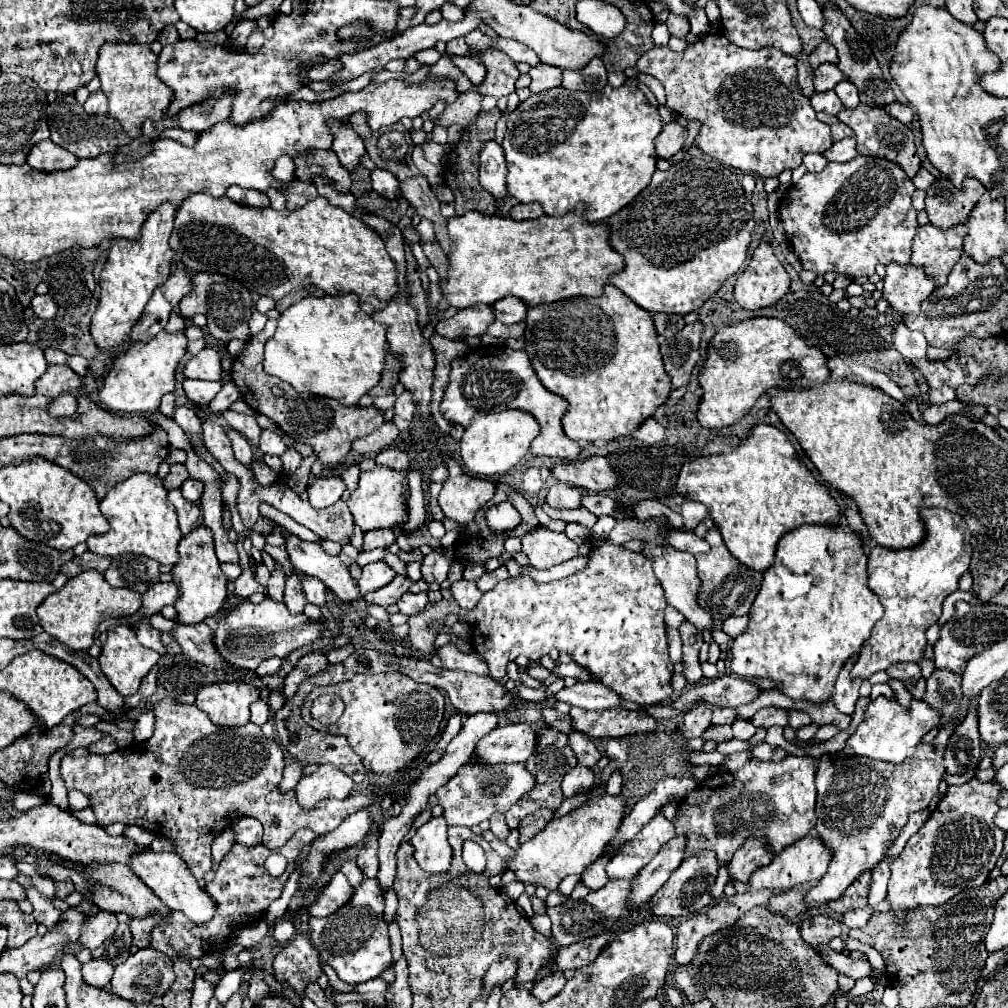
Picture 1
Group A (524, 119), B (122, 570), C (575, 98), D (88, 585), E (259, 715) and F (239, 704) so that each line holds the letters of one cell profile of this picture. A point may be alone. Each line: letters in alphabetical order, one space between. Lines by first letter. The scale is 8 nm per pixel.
A C
B
D
E
F

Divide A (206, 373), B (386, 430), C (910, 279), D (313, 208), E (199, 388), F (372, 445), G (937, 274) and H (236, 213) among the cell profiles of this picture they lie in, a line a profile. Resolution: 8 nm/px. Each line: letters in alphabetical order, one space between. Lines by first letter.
A
B F
C
D H
E
G

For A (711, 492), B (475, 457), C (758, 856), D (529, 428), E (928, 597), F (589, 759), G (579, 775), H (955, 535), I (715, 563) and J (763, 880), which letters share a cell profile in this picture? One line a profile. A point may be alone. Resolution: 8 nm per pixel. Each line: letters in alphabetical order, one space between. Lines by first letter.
A
B D
C
E H
F
G
I
J

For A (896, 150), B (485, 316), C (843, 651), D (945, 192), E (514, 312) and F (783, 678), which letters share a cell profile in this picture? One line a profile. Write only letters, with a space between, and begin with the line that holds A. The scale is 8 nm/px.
A
B
C F
D
E

